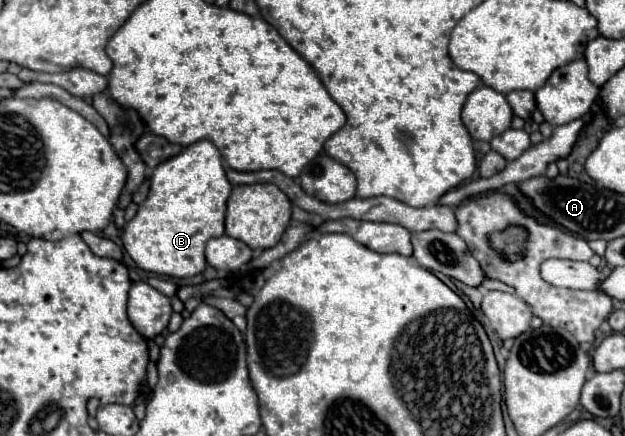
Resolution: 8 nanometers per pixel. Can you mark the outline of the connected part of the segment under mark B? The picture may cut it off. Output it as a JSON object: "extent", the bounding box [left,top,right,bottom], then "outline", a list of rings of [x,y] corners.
{"extent":[122,140,232,278],"outline":[[[208,140],[186,146],[178,156],[154,168],[148,198],[140,204],[136,216],[126,224],[122,234],[124,250],[138,268],[154,274],[172,278],[202,274],[206,268],[206,242],[224,234],[230,190],[232,186],[226,180],[218,148]]]}

